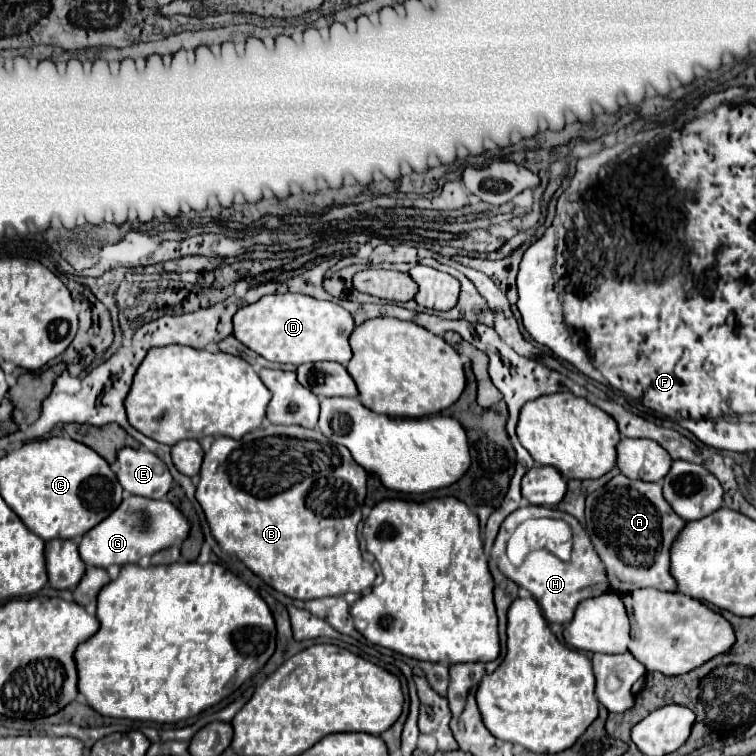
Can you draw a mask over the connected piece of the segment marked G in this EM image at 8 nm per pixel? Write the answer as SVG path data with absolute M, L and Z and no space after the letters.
M127 496L123 504L109 514L97 528L89 530L79 542L79 554L87 566L107 568L111 564L133 564L141 556L151 556L175 542L185 540L189 524L169 500L145 500L141 496Z

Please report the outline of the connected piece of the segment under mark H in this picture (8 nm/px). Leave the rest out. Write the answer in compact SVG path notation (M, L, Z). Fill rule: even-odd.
M521 506L519 510L511 512L501 528L499 528L499 534L495 538L495 544L493 544L493 552L491 552L493 560L497 562L499 570L509 578L513 580L517 586L523 586L527 588L535 600L539 602L541 610L543 610L543 616L547 622L569 622L573 618L573 612L577 608L579 602L587 600L587 598L593 598L593 596L599 596L599 594L605 594L609 590L609 584L605 584L605 568L587 536L587 532L581 528L581 524L565 514L565 512L559 512L557 508L545 508L545 506ZM541 516L547 516L547 518L557 518L557 520L567 520L567 524L573 528L573 550L571 550L571 560L563 562L559 560L557 556L551 554L549 550L541 548L541 550L533 550L529 552L521 564L511 564L505 556L505 544L509 540L509 536L513 534L513 530L525 522L527 518L541 518Z

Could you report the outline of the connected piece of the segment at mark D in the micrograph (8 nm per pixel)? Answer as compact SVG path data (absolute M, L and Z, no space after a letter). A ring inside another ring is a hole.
M273 294L263 296L255 304L247 304L233 316L233 336L245 344L249 350L257 352L265 360L279 362L279 364L293 364L301 366L305 362L339 362L347 364L351 358L351 346L349 346L349 334L353 332L355 324L347 310L333 302L317 300L305 294Z

